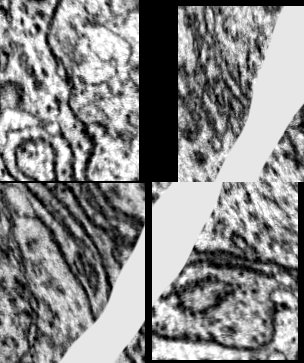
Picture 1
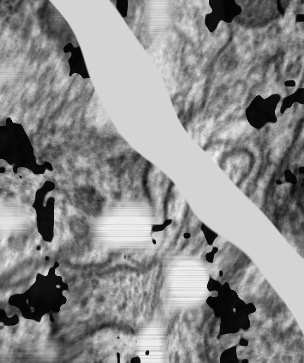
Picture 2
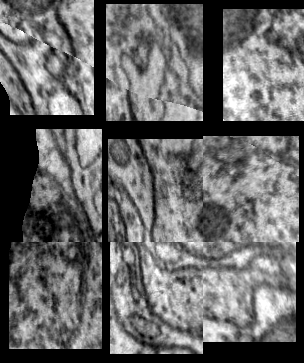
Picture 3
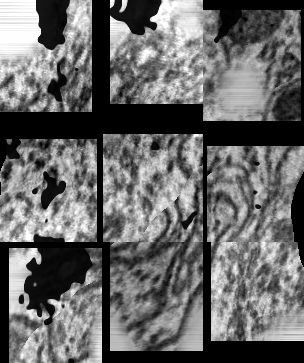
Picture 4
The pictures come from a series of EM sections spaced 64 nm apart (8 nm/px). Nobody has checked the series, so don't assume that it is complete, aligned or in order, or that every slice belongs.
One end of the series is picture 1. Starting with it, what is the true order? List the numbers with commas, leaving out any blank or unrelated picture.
1, 4, 2, 3

